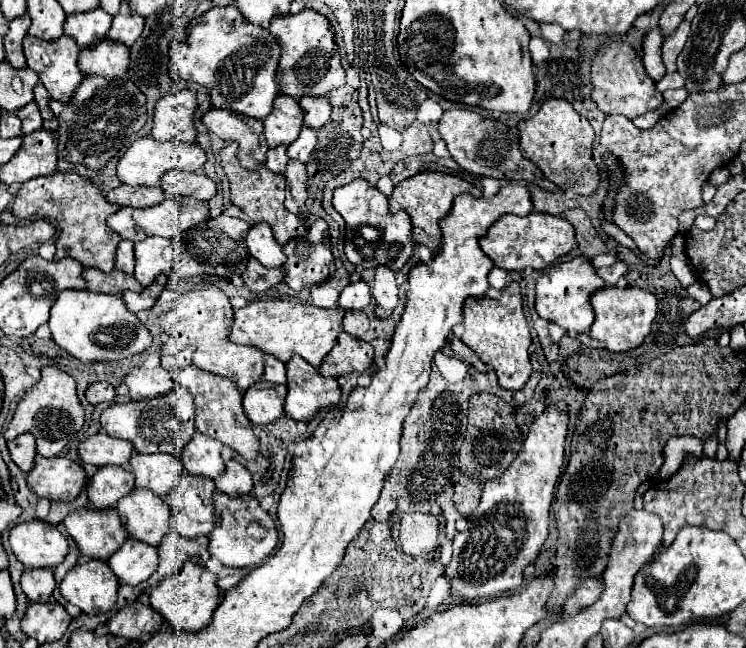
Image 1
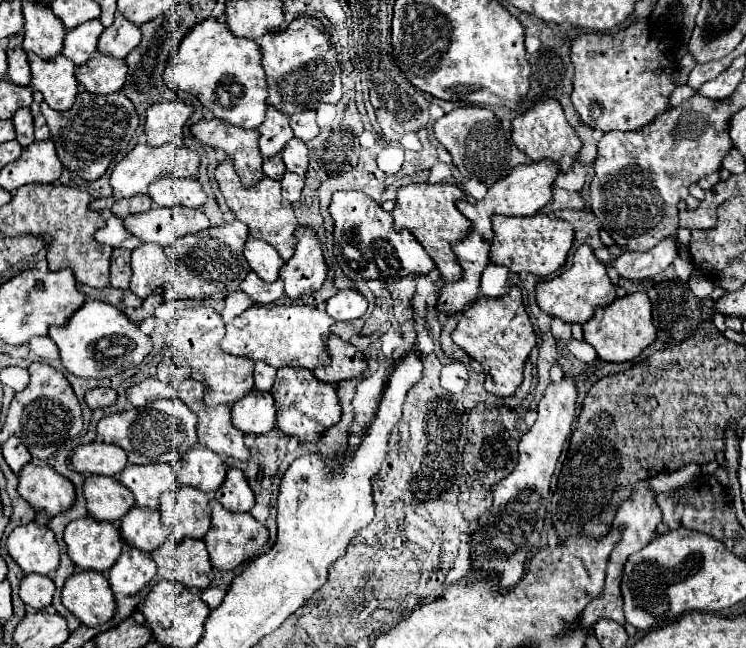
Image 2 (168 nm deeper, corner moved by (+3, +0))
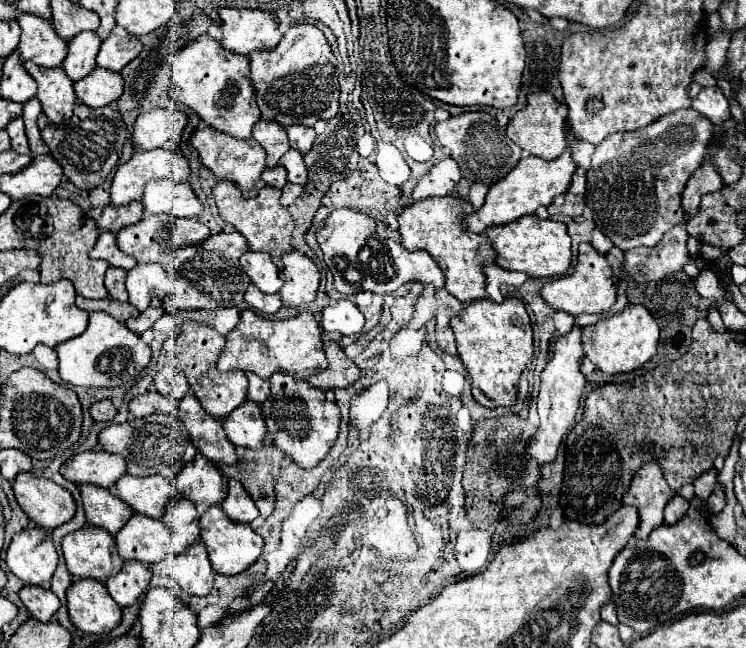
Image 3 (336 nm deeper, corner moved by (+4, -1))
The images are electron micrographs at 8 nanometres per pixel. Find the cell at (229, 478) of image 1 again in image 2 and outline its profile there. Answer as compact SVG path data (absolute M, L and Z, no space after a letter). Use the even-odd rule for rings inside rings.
M229 469L227 471L225 485L221 485L221 489L215 493L215 499L227 511L239 511L239 513L251 511L251 507L255 505L253 491L249 489L241 469Z

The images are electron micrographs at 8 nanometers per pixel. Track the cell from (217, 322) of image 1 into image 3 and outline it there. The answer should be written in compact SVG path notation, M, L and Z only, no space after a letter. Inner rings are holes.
M184 320L182 330L178 336L178 346L180 352L178 356L178 372L184 372L188 378L188 384L196 398L200 400L202 408L214 416L214 418L224 418L228 416L234 408L246 402L246 392L248 392L248 378L240 370L230 370L230 372L218 372L216 360L218 352L224 348L224 336L216 332L208 324L200 324L194 320Z

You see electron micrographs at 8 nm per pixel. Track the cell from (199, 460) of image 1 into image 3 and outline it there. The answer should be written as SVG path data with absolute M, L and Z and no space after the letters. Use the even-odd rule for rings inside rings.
M196 454L196 458L176 476L176 492L192 500L198 508L220 504L226 498L226 488L228 480L218 466L208 462L202 454Z

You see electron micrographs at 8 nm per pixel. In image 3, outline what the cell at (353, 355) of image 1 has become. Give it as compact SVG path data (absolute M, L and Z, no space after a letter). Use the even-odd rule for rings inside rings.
M326 342L324 352L328 358L328 368L316 376L310 376L308 382L320 390L344 388L354 384L360 378L360 368L344 354L336 342Z

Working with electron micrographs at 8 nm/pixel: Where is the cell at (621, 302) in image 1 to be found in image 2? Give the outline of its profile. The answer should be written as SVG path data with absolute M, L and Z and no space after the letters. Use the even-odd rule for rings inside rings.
M631 293L615 299L609 307L597 309L591 321L583 325L583 339L593 345L597 357L609 363L625 363L635 359L645 347L649 347L657 337L657 329L651 317L651 301L645 293Z

